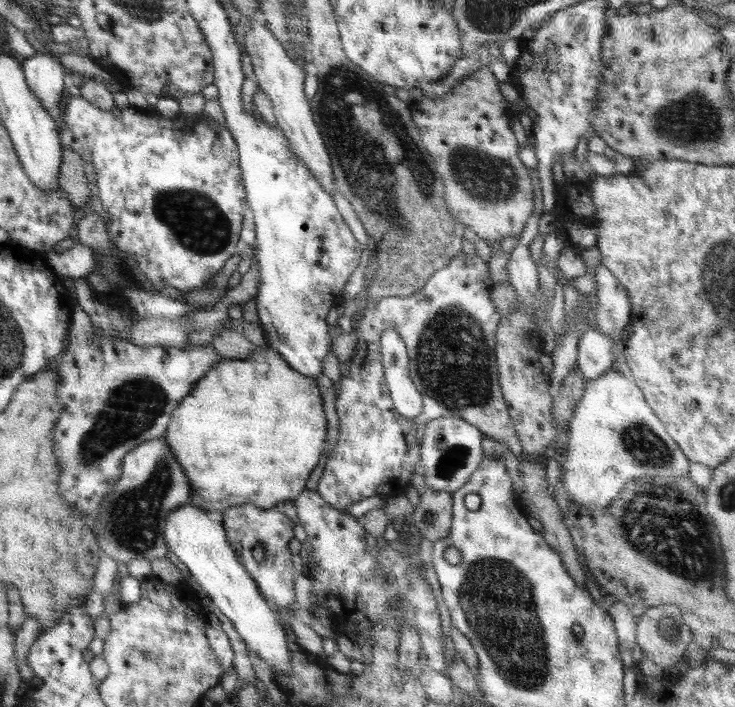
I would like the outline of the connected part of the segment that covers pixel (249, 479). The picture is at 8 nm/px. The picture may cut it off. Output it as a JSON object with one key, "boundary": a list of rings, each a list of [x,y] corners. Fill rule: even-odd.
{"boundary":[[[268,346],[258,347],[246,359],[225,359],[219,363],[214,363],[210,370],[193,385],[188,396],[185,396],[173,410],[164,436],[168,441],[168,447],[172,449],[176,461],[184,469],[184,475],[186,475],[186,479],[190,483],[188,504],[202,508],[206,512],[217,511],[224,514],[228,507],[246,503],[255,504],[263,509],[271,509],[280,502],[295,500],[306,489],[306,482],[308,482],[310,473],[320,462],[320,456],[322,456],[327,442],[327,421],[316,378],[300,374],[288,365],[276,349]]]}

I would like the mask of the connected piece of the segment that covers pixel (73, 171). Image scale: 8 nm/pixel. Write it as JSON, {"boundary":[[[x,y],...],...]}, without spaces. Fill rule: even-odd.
{"boundary":[[[63,148],[63,165],[59,175],[59,187],[76,208],[80,208],[82,215],[86,215],[92,210],[85,209],[90,198],[97,196],[97,190],[87,182],[85,175],[85,164],[78,153],[74,153],[72,148]]]}

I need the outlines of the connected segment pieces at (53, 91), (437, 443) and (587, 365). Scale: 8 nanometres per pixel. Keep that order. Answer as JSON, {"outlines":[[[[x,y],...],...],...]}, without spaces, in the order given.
{"outlines":[[[[37,52],[25,59],[23,65],[32,92],[51,114],[57,112],[65,91],[62,82],[64,74],[62,66],[58,64],[58,55]]],[[[460,417],[434,419],[426,424],[420,441],[420,467],[424,474],[424,487],[421,491],[430,488],[436,492],[444,490],[453,493],[464,485],[484,457],[481,450],[484,438],[485,435],[478,427]]],[[[598,328],[583,331],[578,342],[577,367],[588,379],[595,379],[611,370],[618,356],[623,354],[625,342],[614,342]]]]}

